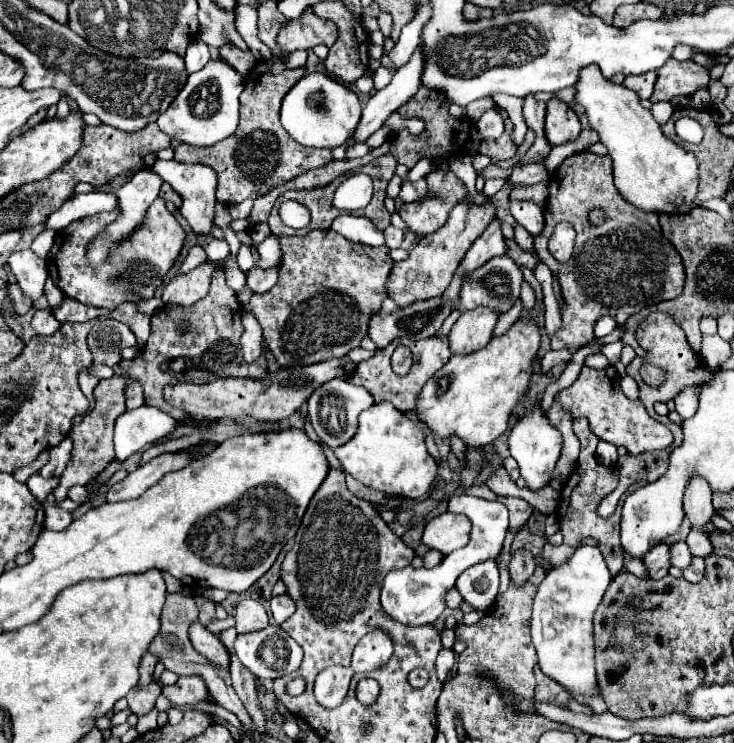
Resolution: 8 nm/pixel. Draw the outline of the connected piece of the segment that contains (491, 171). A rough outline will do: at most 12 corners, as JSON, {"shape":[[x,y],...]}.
{"shape":[[495,164],[478,171],[485,179],[508,178],[513,167],[502,169]]}

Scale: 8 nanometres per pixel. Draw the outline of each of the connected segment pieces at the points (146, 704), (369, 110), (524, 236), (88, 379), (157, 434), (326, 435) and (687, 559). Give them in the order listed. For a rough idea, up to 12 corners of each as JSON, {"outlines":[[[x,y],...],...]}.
{"outlines":[[[161,685],[135,687],[127,695],[131,711],[137,717],[155,707]],[[423,53],[367,101],[351,137],[365,143],[393,111],[417,93]],[[521,225],[515,227],[515,241],[521,249],[533,249],[533,237]],[[89,369],[79,373],[79,387],[93,409],[93,389],[99,379],[89,375]],[[157,407],[125,411],[115,421],[119,461],[175,429]],[[333,379],[307,405],[319,439],[349,441],[369,391]],[[683,541],[671,545],[671,565],[687,569],[693,561]]]}

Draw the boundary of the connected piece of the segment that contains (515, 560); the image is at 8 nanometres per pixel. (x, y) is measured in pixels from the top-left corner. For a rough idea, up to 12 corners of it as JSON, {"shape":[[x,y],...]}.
{"shape":[[527,549],[513,553],[511,585],[523,587],[537,567]]}

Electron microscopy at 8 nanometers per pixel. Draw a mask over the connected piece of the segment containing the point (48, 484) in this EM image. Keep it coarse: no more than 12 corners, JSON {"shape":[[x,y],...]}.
{"shape":[[27,479],[27,487],[39,501],[59,485],[59,479]]}

